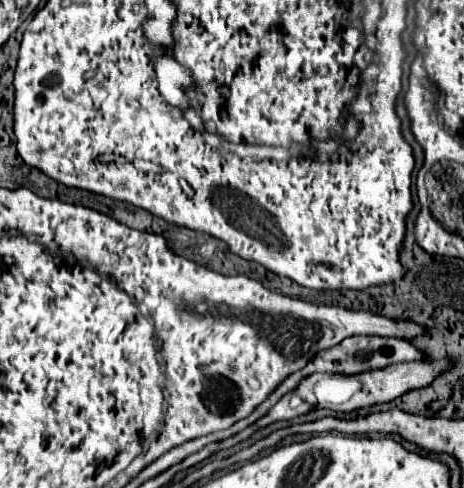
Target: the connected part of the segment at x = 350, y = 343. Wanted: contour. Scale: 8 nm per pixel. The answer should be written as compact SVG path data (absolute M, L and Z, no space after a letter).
M349 336L345 338L337 348L345 350L345 352L353 352L351 358L347 360L341 360L341 362L329 362L325 360L323 356L317 356L313 358L303 370L295 372L293 376L287 376L279 388L251 414L251 416L265 416L265 412L269 412L269 408L273 408L273 404L277 404L277 400L281 400L281 396L285 396L285 392L297 388L297 384L301 382L301 378L309 376L309 374L315 374L315 372L331 372L331 374L359 374L359 372L365 372L365 370L377 370L377 368L385 368L389 364L401 364L401 362L411 362L411 360L421 360L421 352L407 340L401 340L401 338L381 338L381 336Z

